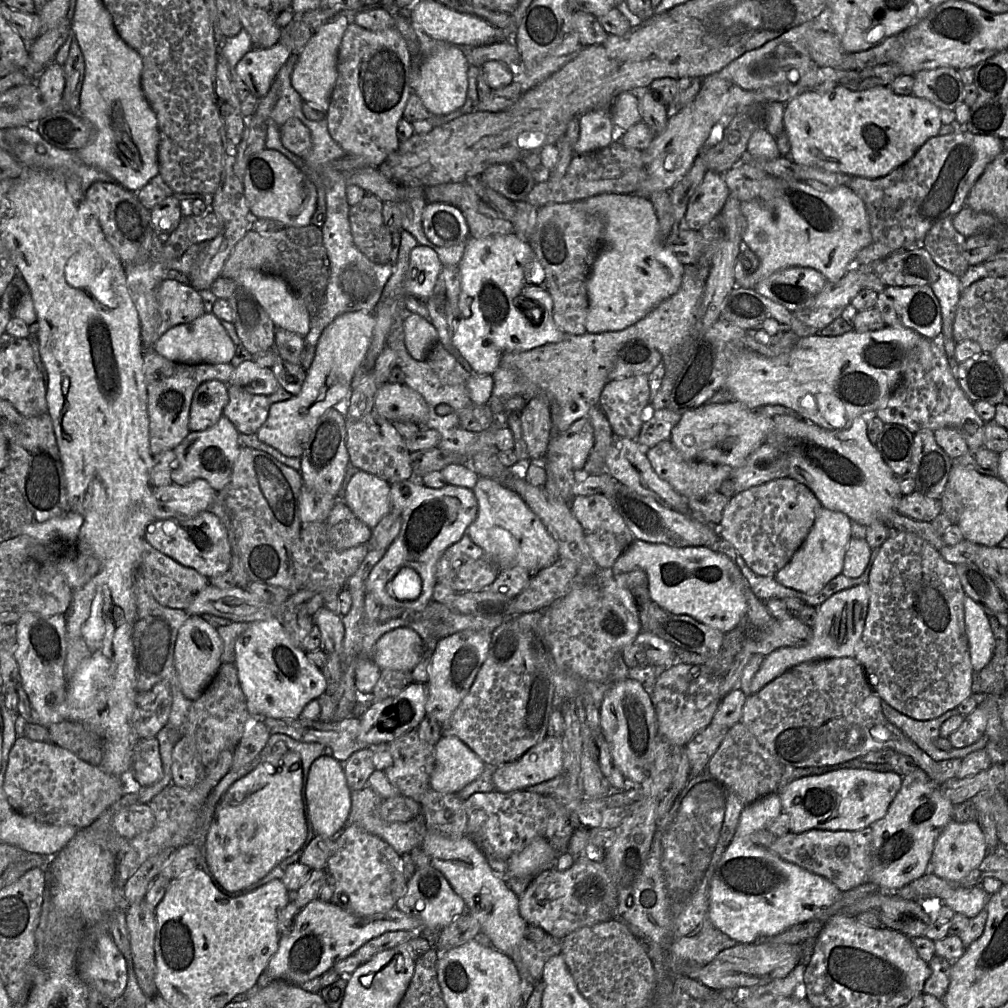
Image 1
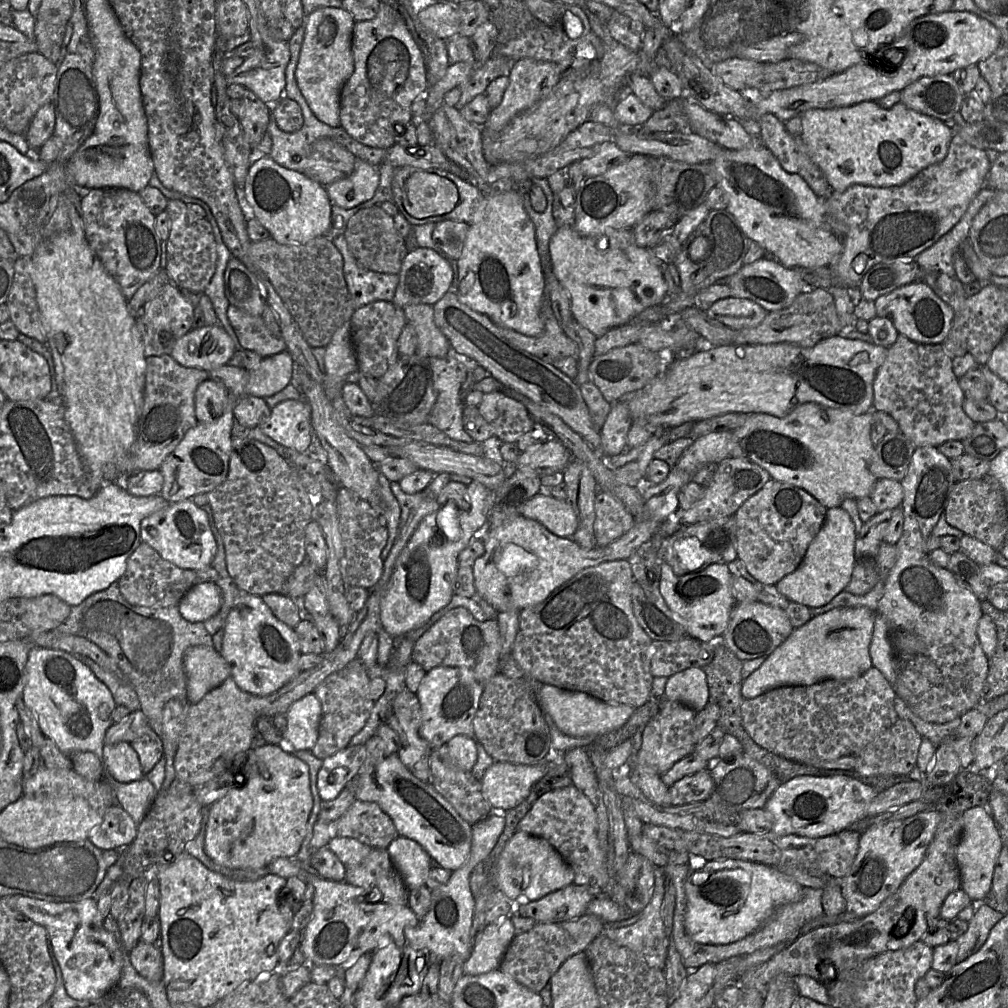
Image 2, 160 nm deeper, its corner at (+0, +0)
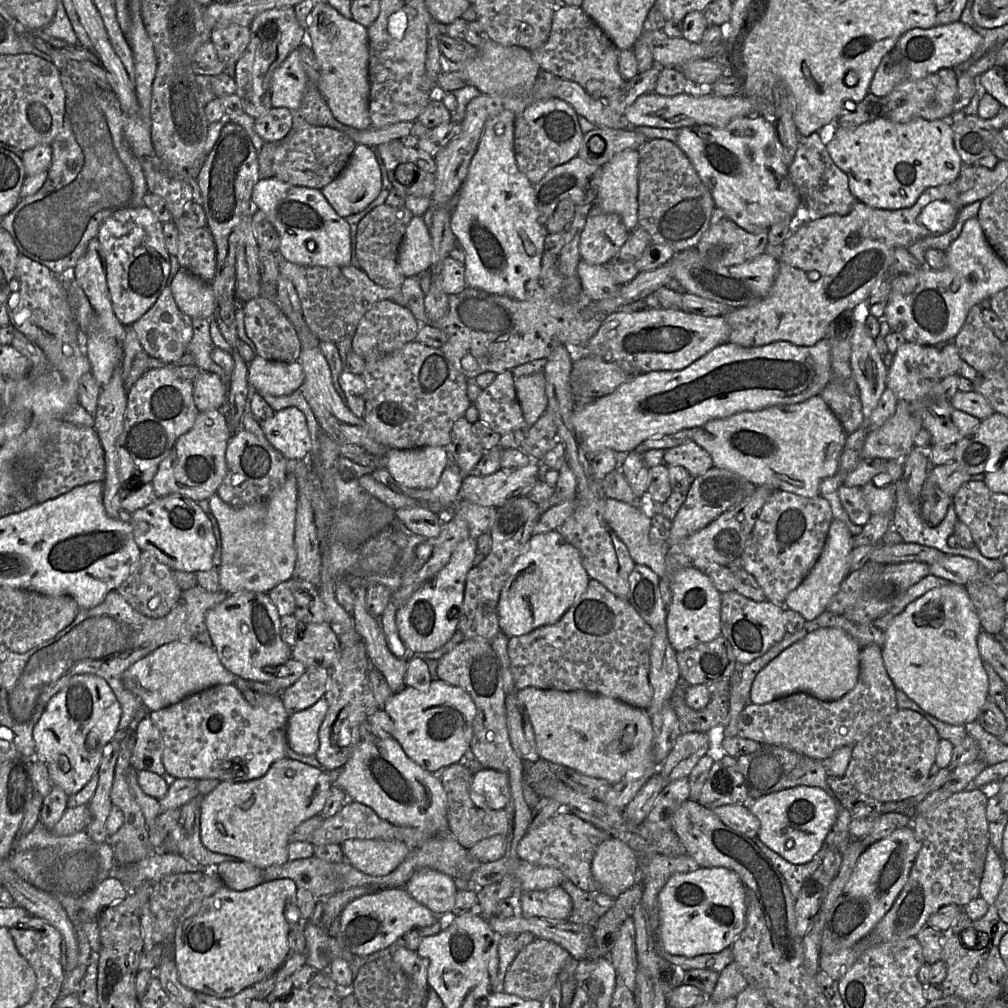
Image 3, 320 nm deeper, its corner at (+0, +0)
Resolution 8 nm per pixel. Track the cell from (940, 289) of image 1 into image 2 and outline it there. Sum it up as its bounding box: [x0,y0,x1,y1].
[913,187,995,277]

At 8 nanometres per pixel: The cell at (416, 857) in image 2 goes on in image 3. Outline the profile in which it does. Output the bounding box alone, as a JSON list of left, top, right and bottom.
[404,868,457,915]

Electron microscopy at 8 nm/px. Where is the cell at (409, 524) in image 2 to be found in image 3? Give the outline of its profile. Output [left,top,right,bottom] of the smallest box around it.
[374,459,464,517]

